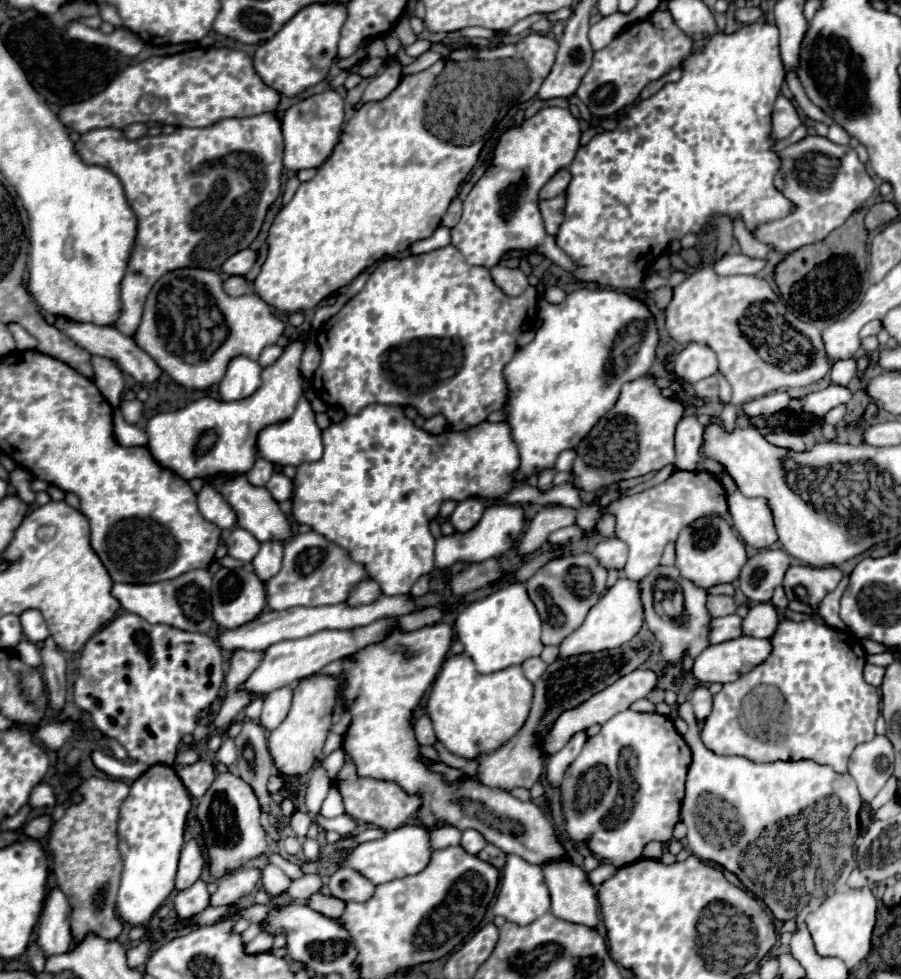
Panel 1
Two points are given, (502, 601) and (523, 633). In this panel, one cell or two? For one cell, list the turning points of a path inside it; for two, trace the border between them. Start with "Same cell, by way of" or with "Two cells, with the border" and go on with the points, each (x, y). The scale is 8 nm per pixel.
Same cell, by way of (509, 618)

